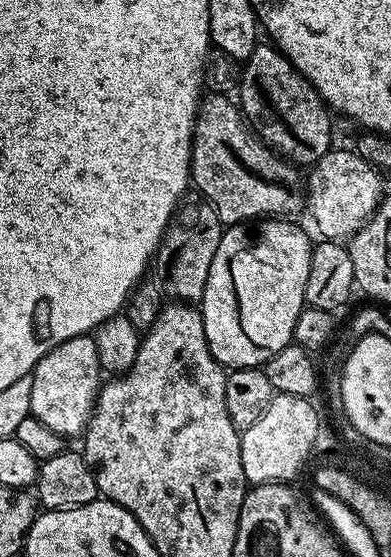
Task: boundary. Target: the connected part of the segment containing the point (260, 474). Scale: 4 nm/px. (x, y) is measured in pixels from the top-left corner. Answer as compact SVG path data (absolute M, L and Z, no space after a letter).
M274 393L271 408L267 408L251 428L240 431L246 483L262 486L264 482L289 484L294 481L292 478L304 468L309 454L314 453L315 436L323 423L313 404L308 398Z

